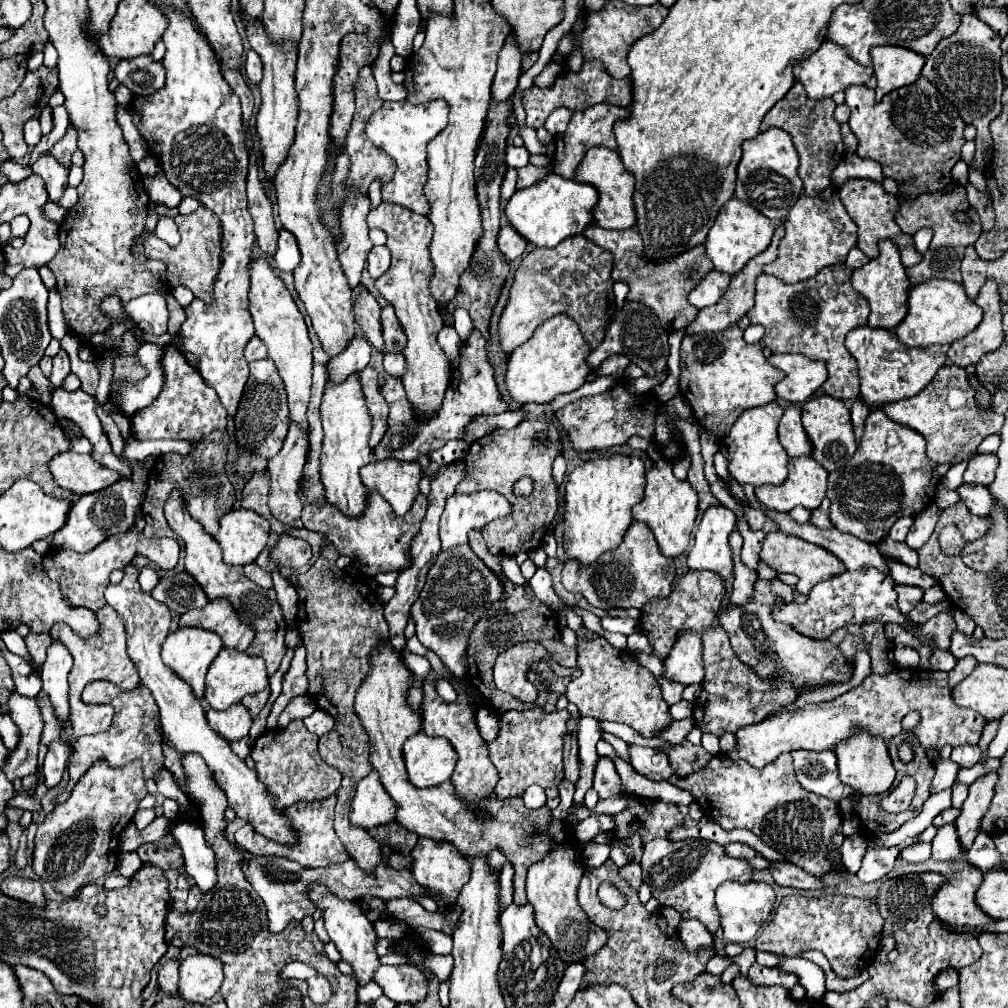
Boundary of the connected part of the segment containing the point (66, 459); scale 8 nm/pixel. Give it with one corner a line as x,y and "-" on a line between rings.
72,450
60,452
50,460
50,474
60,488
76,496
98,492
120,478
118,472
104,468
90,454
76,454

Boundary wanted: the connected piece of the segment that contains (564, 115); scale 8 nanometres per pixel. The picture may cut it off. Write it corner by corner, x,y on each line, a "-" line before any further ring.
558,108
558,110
554,110
554,112
548,116
544,128
546,128
552,136
554,136
554,134
560,134
560,132
566,130
566,124
568,124
570,116
572,116
570,110
566,110
566,108

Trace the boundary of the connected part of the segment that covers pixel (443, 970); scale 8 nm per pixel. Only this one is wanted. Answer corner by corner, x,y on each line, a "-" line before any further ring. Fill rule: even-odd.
426,952
424,958
424,966
430,970
434,970
436,978
440,981
445,981
450,977
450,970
453,968
453,957
448,954
448,956
440,956
440,954
434,954
434,952

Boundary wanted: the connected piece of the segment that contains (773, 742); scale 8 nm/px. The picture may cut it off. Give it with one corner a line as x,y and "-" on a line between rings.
900,670
886,676
870,674
864,682
846,694
822,702
822,704
806,704
796,712
780,714
758,724
746,726
738,730
738,750
730,754
730,758
746,760
756,768
764,768
782,752
794,750
834,750
838,744
854,738
856,734
870,734
874,738
882,738
888,742
890,738
904,734
902,718
908,712
918,712
920,722
912,728
914,740
928,752
940,750
942,746
962,746
976,744
986,720
978,716
978,712
970,712
958,708
952,702
948,674
946,672
930,672
930,670

